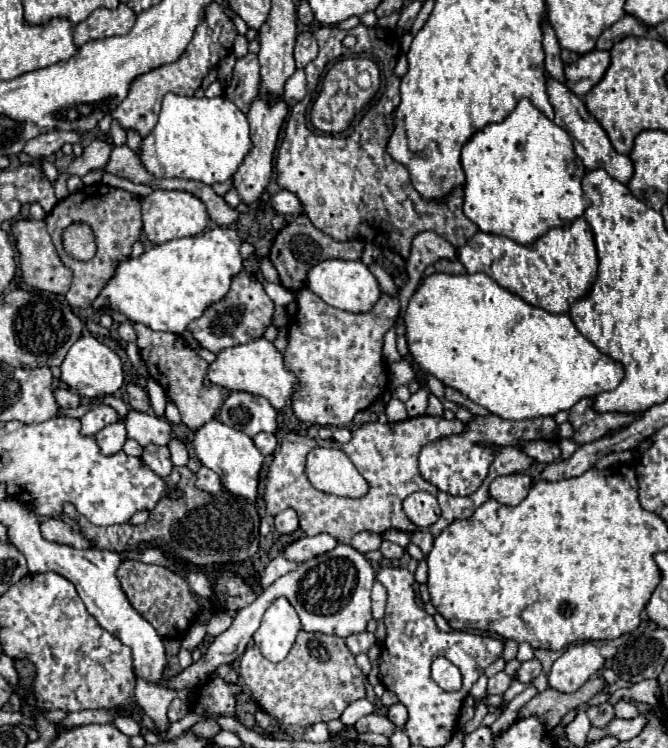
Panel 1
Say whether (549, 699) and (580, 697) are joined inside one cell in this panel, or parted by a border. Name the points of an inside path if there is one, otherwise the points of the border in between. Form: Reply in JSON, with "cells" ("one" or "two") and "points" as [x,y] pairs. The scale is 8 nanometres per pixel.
{"cells":"one","points":[[564,700]]}

